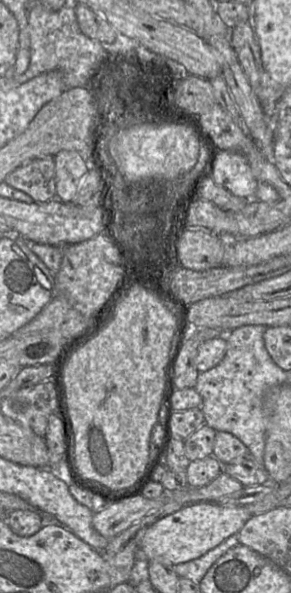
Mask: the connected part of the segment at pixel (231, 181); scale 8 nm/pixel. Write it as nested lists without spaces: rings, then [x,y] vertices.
[[[216,149],[206,174],[232,195],[246,200],[257,200],[255,193],[259,181],[241,153]]]

